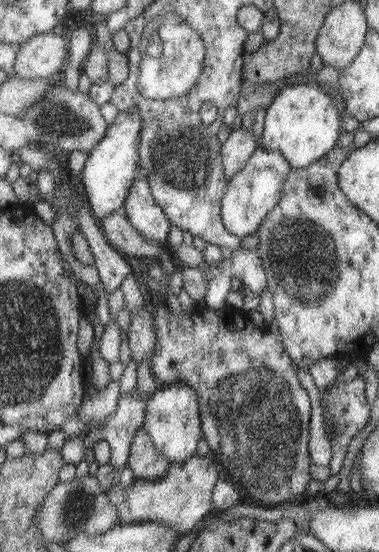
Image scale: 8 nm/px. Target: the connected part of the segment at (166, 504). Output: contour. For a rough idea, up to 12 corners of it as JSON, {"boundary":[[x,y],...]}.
{"boundary":[[172,462],[156,481],[106,494],[121,525],[153,521],[184,535],[215,510],[219,464]]}

